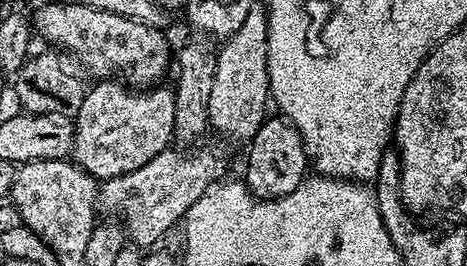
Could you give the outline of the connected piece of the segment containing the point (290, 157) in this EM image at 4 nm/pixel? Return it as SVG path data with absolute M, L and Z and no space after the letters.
M274 115L262 122L258 134L248 142L244 184L259 199L283 197L300 187L308 176L308 158L302 137L289 121Z

